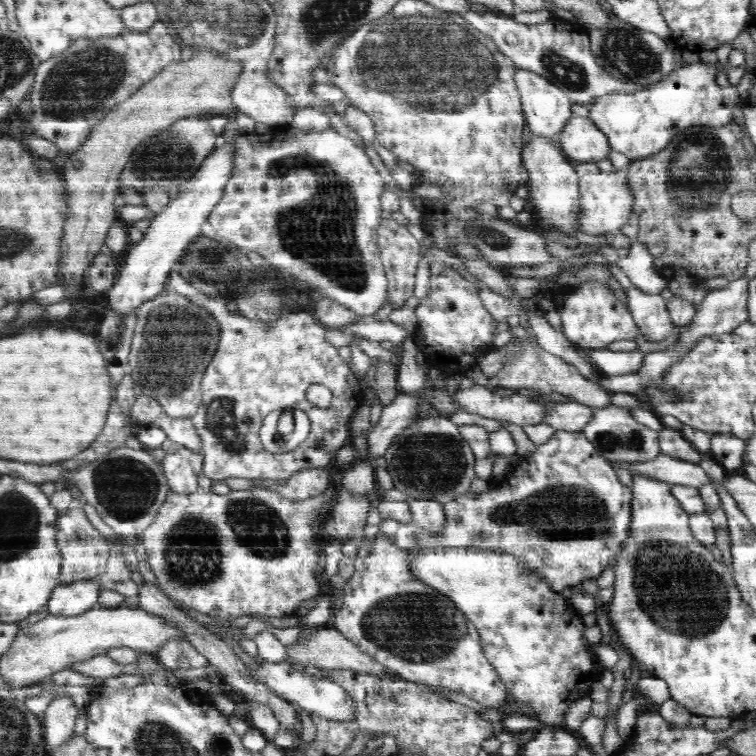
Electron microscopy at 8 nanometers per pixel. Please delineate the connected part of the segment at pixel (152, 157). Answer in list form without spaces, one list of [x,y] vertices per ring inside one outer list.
[[[190,116],[178,119],[164,131],[143,140],[133,150],[118,180],[118,190],[126,185],[127,188],[138,192],[144,187],[158,184],[158,180],[166,181],[166,178],[172,176],[178,176],[179,181],[184,181],[192,177],[193,172],[200,168],[200,164],[208,158],[208,154],[214,150],[219,140],[219,134],[214,132],[206,117]]]

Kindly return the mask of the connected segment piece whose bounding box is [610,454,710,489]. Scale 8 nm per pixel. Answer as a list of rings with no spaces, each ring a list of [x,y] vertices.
[[[660,454],[654,460],[642,462],[642,464],[621,464],[620,462],[610,464],[614,470],[623,468],[628,470],[631,475],[643,476],[646,479],[672,485],[680,484],[700,489],[704,484],[710,483],[710,479],[700,465],[677,460],[664,454]]]

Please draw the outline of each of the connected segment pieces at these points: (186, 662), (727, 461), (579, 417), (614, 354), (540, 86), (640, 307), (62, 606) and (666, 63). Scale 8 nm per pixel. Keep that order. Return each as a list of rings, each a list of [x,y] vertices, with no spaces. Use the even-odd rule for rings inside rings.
[[[170,640],[158,650],[157,659],[169,670],[186,670],[206,666],[207,660],[188,640]]]
[[[713,434],[711,438],[711,456],[728,473],[742,469],[745,464],[747,442],[732,435]]]
[[[574,400],[552,403],[542,423],[550,425],[554,431],[583,431],[592,420],[593,408]]]
[[[578,348],[591,356],[591,360],[600,368],[600,375],[608,376],[635,373],[641,366],[645,357],[644,352],[610,351],[604,349]]]
[[[516,68],[516,85],[521,96],[525,120],[536,137],[552,138],[573,116],[569,97],[544,77]]]
[[[633,284],[626,294],[628,307],[640,329],[640,335],[650,342],[662,342],[674,335],[667,301],[660,294],[644,294]]]
[[[96,579],[58,585],[48,599],[49,614],[72,616],[92,609],[100,594]]]
[[[610,18],[610,23],[600,29],[588,30],[590,48],[596,55],[598,64],[623,82],[630,82],[642,88],[661,82],[676,70],[676,62],[666,42],[653,32],[642,31],[618,18]]]

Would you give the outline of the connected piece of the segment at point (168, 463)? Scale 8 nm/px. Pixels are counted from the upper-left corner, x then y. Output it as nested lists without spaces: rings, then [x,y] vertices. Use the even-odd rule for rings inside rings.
[[[184,447],[176,448],[160,463],[168,480],[169,493],[192,495],[205,485],[203,481],[203,455]]]

